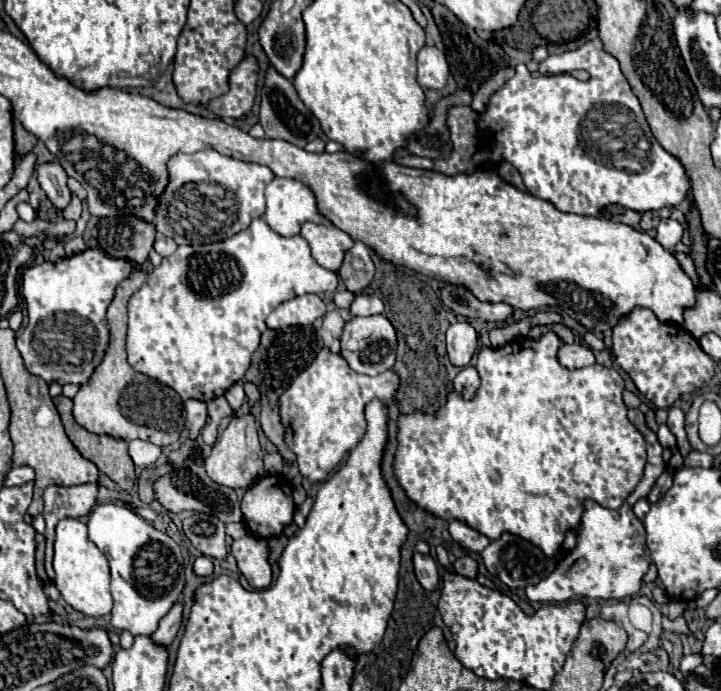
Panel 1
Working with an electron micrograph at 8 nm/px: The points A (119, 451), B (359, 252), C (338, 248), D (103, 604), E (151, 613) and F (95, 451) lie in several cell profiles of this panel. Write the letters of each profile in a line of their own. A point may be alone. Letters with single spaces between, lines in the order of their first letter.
A F
B
C
D
E

